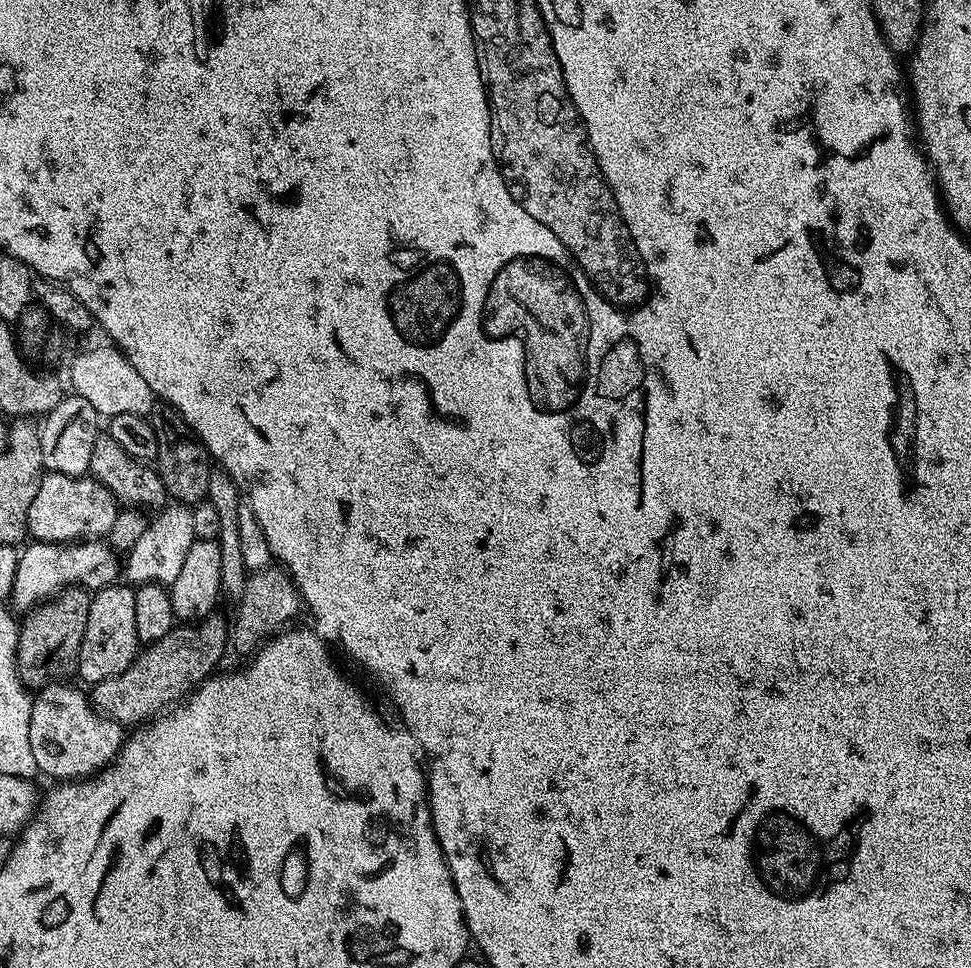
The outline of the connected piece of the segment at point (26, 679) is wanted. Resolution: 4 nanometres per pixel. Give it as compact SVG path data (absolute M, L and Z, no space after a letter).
M79 586L65 588L55 596L39 603L23 617L16 643L16 669L20 681L29 689L39 690L55 681L80 654L80 643L86 630L86 614L90 614L92 596Z

